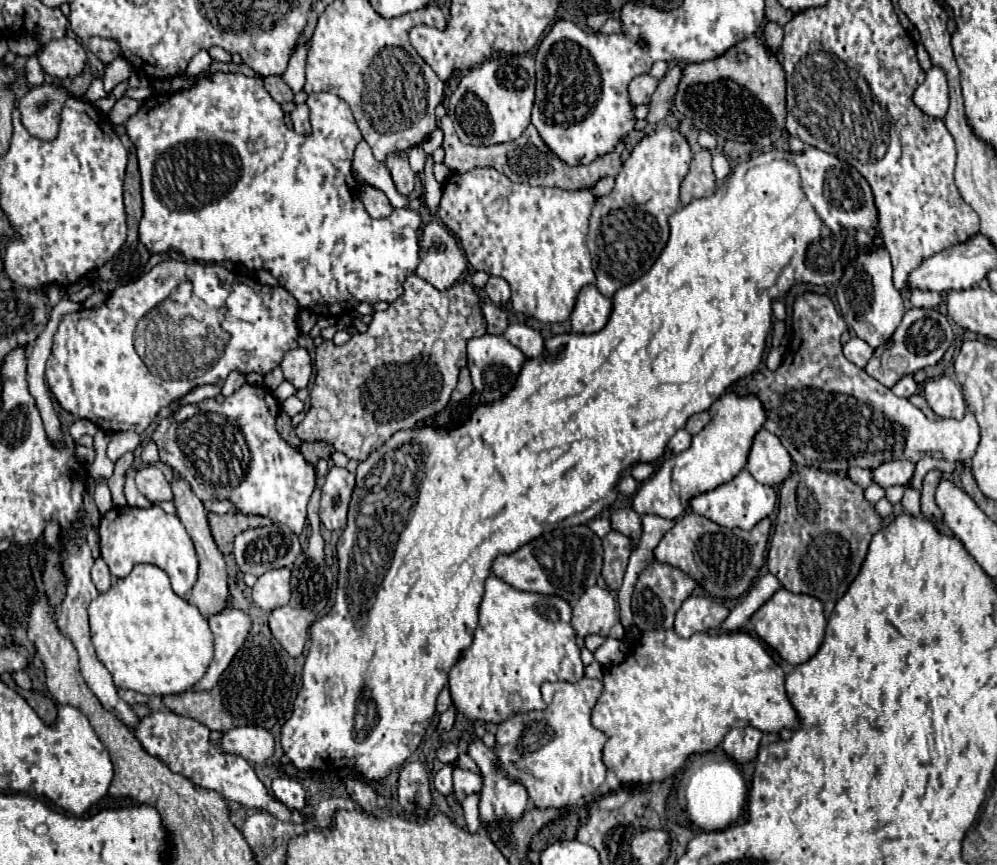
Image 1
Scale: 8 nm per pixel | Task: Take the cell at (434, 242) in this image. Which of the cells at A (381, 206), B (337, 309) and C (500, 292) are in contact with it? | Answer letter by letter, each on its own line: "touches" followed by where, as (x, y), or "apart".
A: apart
B: touches (418, 247)
C: apart

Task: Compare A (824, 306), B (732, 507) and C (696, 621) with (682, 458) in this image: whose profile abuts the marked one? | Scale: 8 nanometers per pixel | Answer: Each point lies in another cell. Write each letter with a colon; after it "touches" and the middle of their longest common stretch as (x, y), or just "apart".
A: touches (761, 402)
B: touches (712, 488)
C: apart

